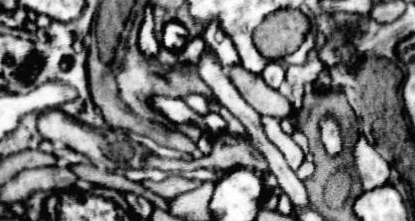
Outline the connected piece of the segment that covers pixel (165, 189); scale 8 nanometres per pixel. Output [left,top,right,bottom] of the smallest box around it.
[142,175,200,201]

